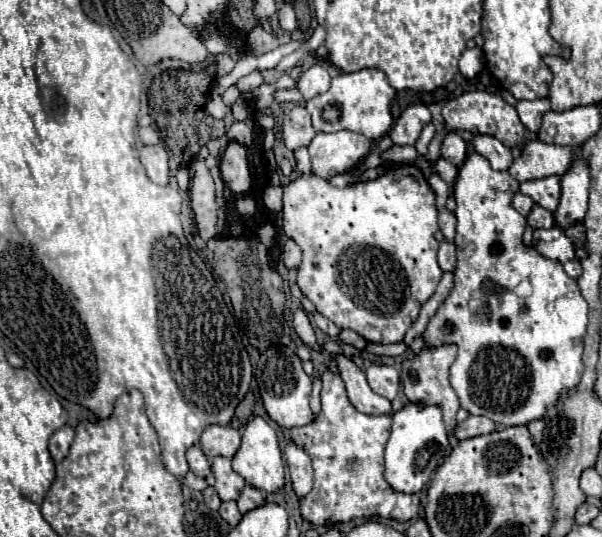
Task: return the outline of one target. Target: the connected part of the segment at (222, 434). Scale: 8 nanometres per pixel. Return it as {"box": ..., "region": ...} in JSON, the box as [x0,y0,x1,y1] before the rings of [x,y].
{"box":[201,425,241,459],"region":[[[211,425],[203,431],[201,435],[201,449],[207,457],[217,457],[223,455],[231,459],[241,445],[241,431],[233,427],[221,427],[221,425]]]}

